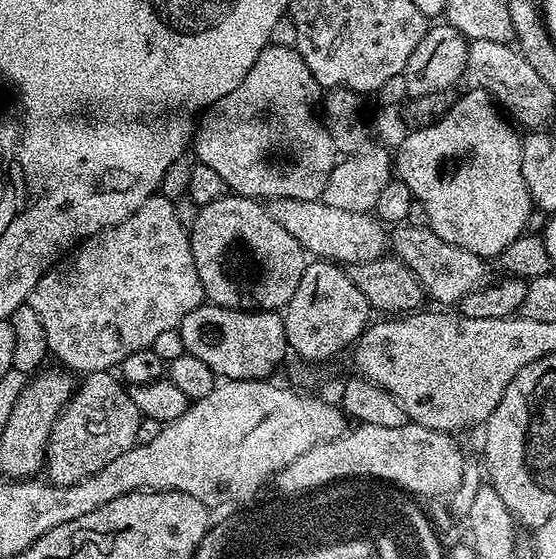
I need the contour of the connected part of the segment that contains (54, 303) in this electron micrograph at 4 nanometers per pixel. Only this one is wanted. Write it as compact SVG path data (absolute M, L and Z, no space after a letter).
M152 196L149 200L145 200L145 204L141 204L141 208L137 208L137 212L133 212L128 218L121 220L121 224L107 226L101 232L94 234L92 238L80 242L76 249L60 258L54 266L45 270L37 280L37 288L33 288L33 292L27 297L26 305L31 306L33 312L37 312L37 316L41 316L41 324L45 327L45 340L50 357L64 362L64 364L59 364L66 367L68 371L83 370L84 375L89 375L99 371L110 371L112 368L118 367L119 363L125 360L125 356L129 356L129 352L137 352L146 346L151 347L161 332L178 327L185 315L204 305L204 302L203 285L197 276L197 264L193 260L189 230L183 227L177 218L175 203L172 199Z

